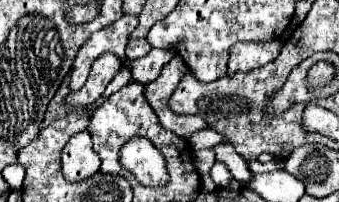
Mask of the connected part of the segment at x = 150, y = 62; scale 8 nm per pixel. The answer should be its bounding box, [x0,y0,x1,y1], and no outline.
[130,48,176,84]

